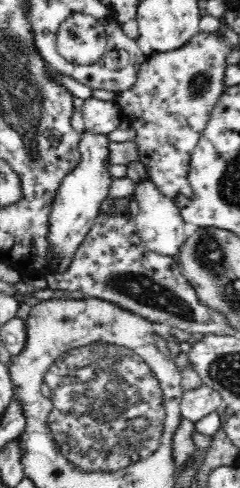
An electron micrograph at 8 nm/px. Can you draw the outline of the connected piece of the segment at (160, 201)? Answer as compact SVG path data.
M149 180L140 181L135 185L132 198L136 200L138 206L135 223L138 236L142 239L144 246L154 254L176 258L187 237L184 235L184 219L174 200L158 193Z

